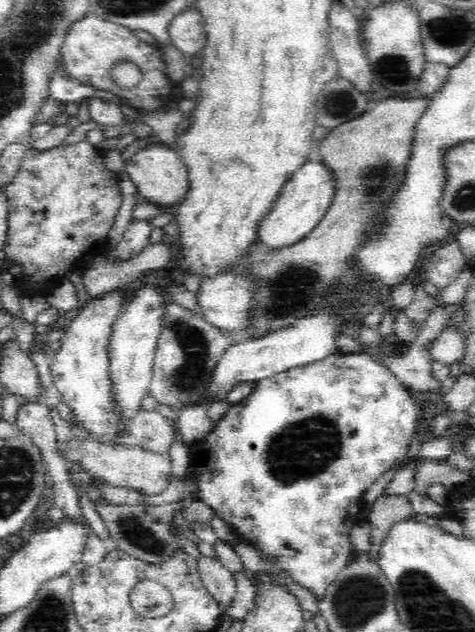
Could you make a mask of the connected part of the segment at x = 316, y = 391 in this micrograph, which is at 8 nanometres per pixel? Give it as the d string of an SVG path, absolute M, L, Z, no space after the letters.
M336 350L322 360L286 372L279 372L270 378L257 380L254 383L254 390L244 400L231 405L219 423L204 436L204 439L196 442L192 449L188 475L198 482L200 502L208 504L240 538L252 543L258 550L274 555L275 566L287 571L297 584L316 595L316 599L320 602L341 570L351 561L355 549L350 541L350 531L354 523L364 518L362 496L386 471L408 454L412 437L419 431L420 403L414 398L414 393L396 379L392 370L386 368L364 350L349 354Z

